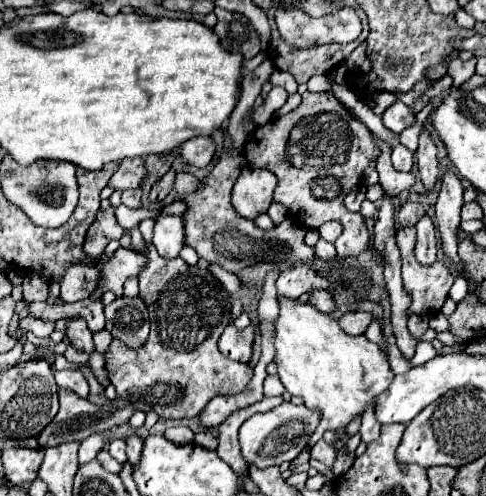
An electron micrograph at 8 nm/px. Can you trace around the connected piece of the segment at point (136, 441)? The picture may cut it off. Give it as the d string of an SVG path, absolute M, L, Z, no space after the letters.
M133 432L131 436L125 436L123 440L127 442L127 458L129 458L131 464L135 464L135 462L139 460L139 450L141 450L141 446L143 446L143 440L139 438L137 432Z

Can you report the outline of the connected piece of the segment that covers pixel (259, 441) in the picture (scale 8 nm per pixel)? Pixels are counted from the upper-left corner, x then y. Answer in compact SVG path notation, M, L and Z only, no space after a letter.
M283 402L281 406L265 414L253 414L239 428L239 442L241 442L243 458L247 460L247 464L257 464L259 468L281 466L283 462L291 462L307 446L309 436L315 432L319 424L319 418L321 418L319 410L311 410L305 404L295 406L293 402Z

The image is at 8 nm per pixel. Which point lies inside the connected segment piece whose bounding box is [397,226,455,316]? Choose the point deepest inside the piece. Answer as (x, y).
(428, 285)

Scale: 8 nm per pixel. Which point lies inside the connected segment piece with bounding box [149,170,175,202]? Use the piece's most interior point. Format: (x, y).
(163, 187)

